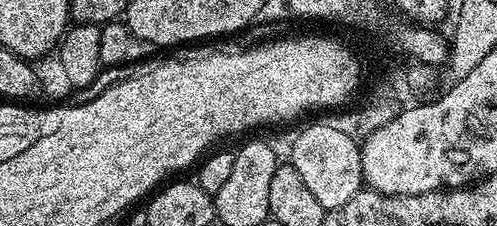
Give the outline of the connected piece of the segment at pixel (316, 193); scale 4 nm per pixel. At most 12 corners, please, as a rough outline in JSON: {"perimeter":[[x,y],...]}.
{"perimeter":[[334,122],[295,136],[289,163],[324,210],[364,187],[361,144]]}

